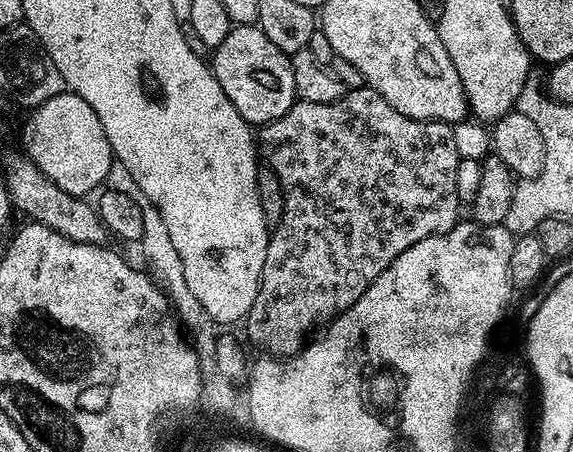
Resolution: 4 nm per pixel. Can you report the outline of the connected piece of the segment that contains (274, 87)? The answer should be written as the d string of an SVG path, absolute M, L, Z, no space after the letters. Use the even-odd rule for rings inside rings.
M258 24L254 26L232 25L229 36L214 47L215 59L209 65L217 76L217 84L225 88L225 96L233 100L233 108L241 112L241 116L252 127L262 128L267 123L285 116L289 108L297 101L293 84L293 68L290 57L261 32Z

